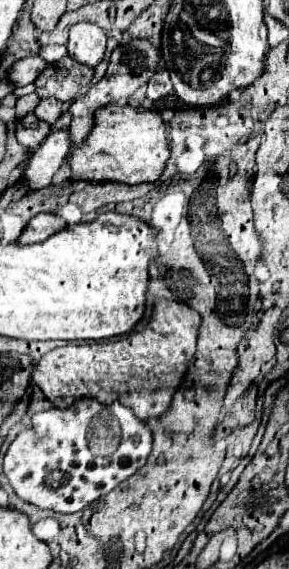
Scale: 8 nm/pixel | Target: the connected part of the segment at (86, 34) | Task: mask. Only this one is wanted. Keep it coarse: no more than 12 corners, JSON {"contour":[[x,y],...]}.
{"contour":[[76,23],[66,49],[74,61],[96,67],[106,37],[94,23]]}

